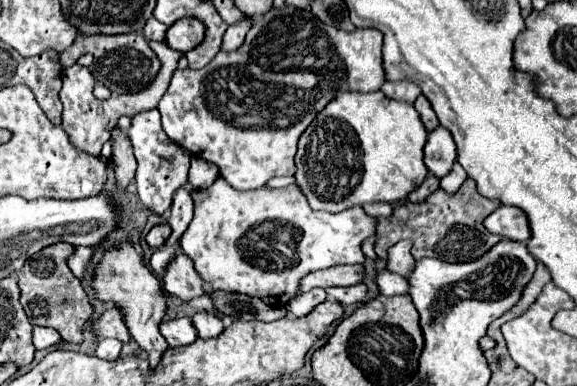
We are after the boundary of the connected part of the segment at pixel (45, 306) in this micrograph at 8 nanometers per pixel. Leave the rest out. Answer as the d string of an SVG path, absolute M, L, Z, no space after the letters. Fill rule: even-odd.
M51 244L43 248L39 254L33 254L23 268L17 272L19 288L21 288L21 304L29 316L33 326L51 326L55 328L65 342L81 342L85 324L93 314L93 306L89 304L87 292L81 288L81 282L73 276L69 266L65 264L67 256L73 252L71 244Z

